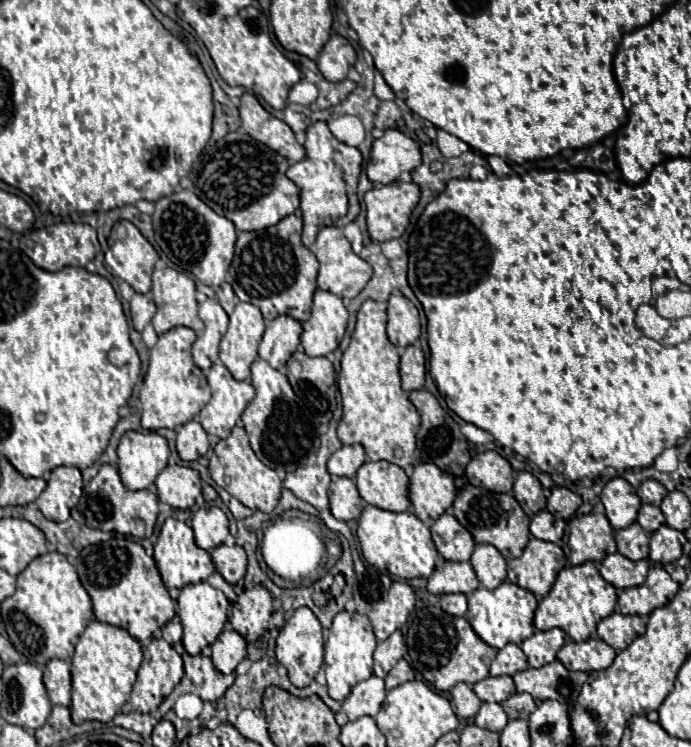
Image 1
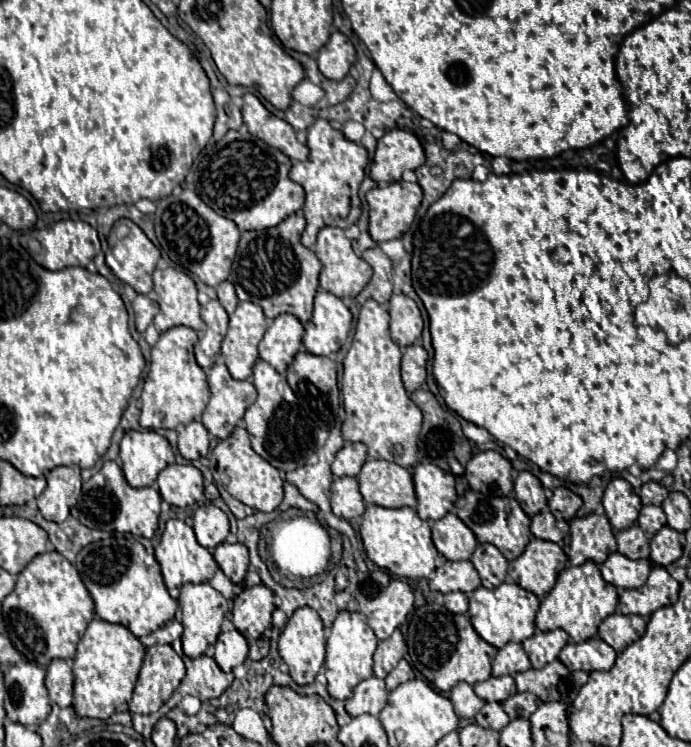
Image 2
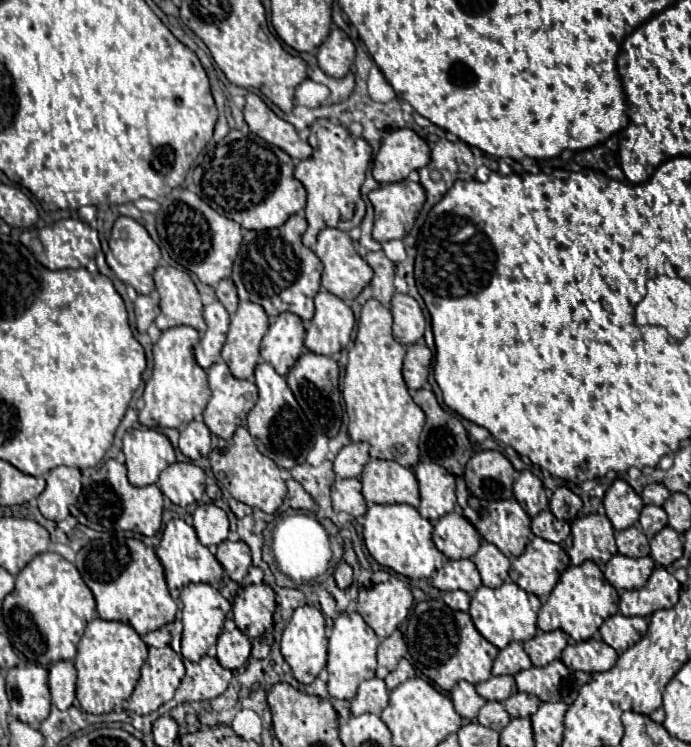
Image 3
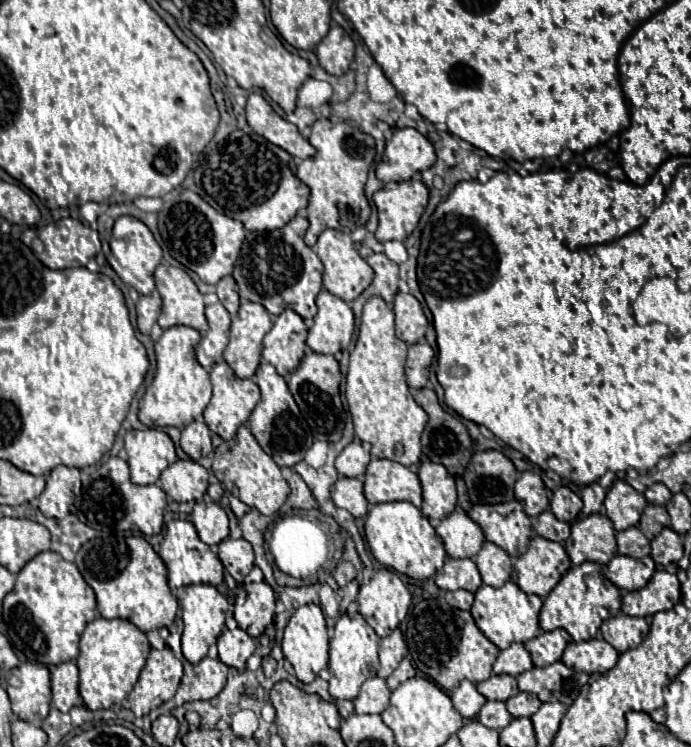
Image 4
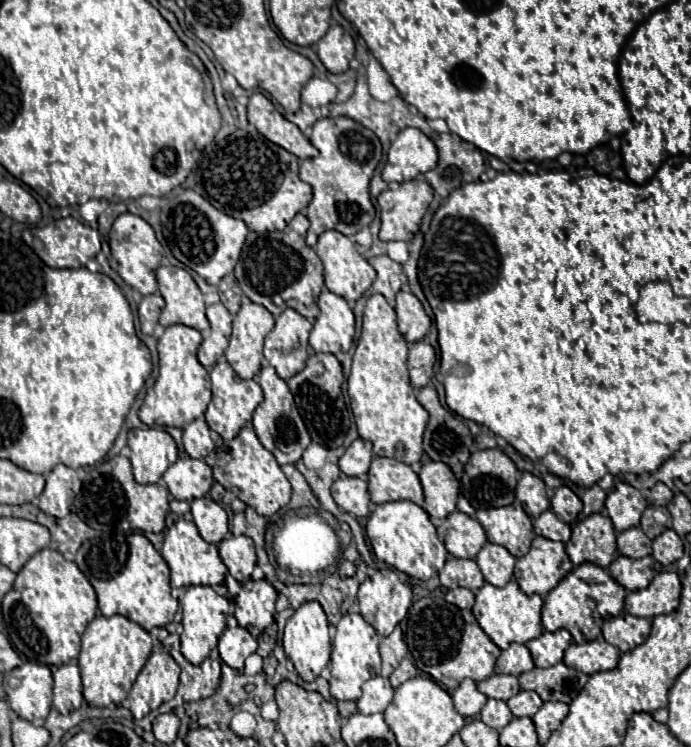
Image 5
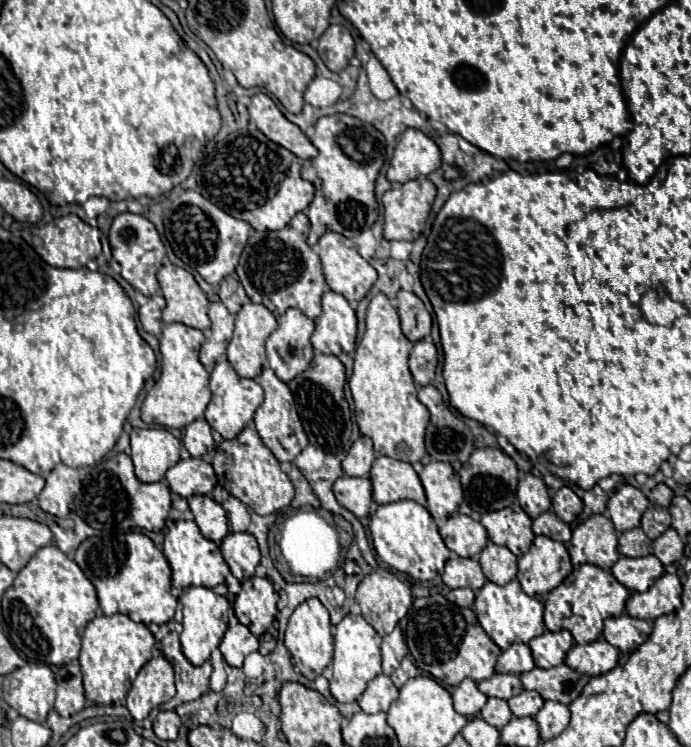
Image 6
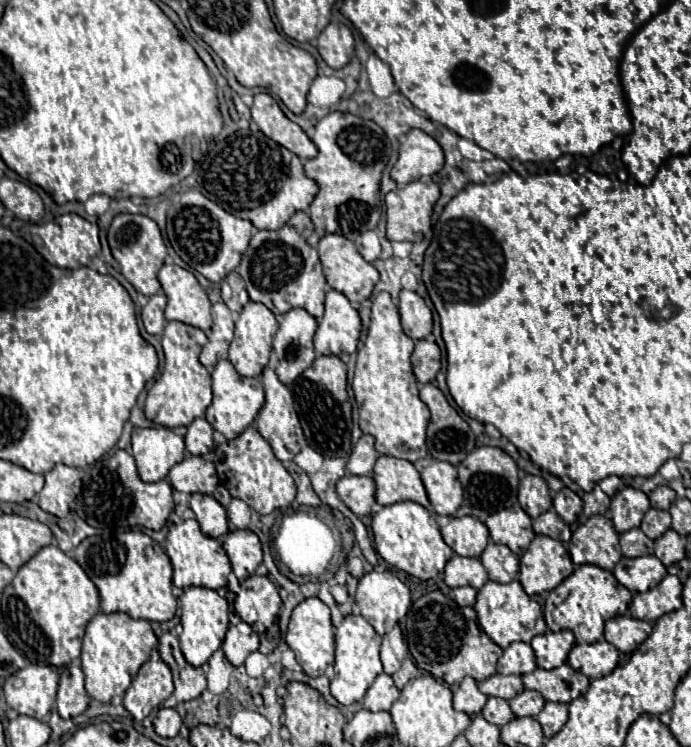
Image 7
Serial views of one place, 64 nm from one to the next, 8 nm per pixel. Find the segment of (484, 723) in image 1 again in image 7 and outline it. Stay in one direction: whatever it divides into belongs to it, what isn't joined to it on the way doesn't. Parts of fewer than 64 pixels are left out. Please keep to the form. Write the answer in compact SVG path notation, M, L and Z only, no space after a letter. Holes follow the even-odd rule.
M488 698L486 706L482 708L482 716L496 726L504 726L514 718L514 712L510 710L508 702L502 698Z

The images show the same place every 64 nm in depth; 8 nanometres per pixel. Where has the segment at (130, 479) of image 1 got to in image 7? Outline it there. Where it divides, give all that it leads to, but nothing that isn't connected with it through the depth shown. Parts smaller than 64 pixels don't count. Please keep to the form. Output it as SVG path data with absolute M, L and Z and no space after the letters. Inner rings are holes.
M134 428L132 430L132 456L136 460L138 476L144 482L160 482L168 470L184 459L184 438L170 428Z

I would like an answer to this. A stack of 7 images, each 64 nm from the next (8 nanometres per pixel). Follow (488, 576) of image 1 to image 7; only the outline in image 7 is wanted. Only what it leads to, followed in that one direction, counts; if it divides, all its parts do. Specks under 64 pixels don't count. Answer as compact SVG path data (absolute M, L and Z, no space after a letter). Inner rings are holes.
M490 542L490 544L486 546L486 550L484 550L482 556L480 556L480 562L484 564L484 568L486 568L490 580L500 582L500 584L506 584L506 582L512 582L512 580L514 580L514 576L504 570L504 558L510 556L510 554L512 554L512 552L510 552L508 546L494 544L494 542Z

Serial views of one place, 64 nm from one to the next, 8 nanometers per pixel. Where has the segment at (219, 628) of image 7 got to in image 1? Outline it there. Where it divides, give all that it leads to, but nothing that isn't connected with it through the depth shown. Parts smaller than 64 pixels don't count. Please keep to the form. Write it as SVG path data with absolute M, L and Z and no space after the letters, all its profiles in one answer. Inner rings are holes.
M198 582L198 584L188 584L180 590L178 596L178 616L184 628L182 644L188 654L200 654L202 648L210 646L218 634L222 632L224 622L228 620L228 598L222 594L222 590L212 588L208 582Z

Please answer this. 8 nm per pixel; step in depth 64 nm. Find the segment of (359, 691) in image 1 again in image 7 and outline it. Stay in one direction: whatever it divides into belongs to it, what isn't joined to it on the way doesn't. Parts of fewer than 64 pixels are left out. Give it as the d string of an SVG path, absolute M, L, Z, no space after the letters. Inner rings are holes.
M380 674L372 682L372 686L366 690L362 706L370 712L390 710L390 706L398 700L398 694L400 694L400 690L394 686L392 678L388 674Z

